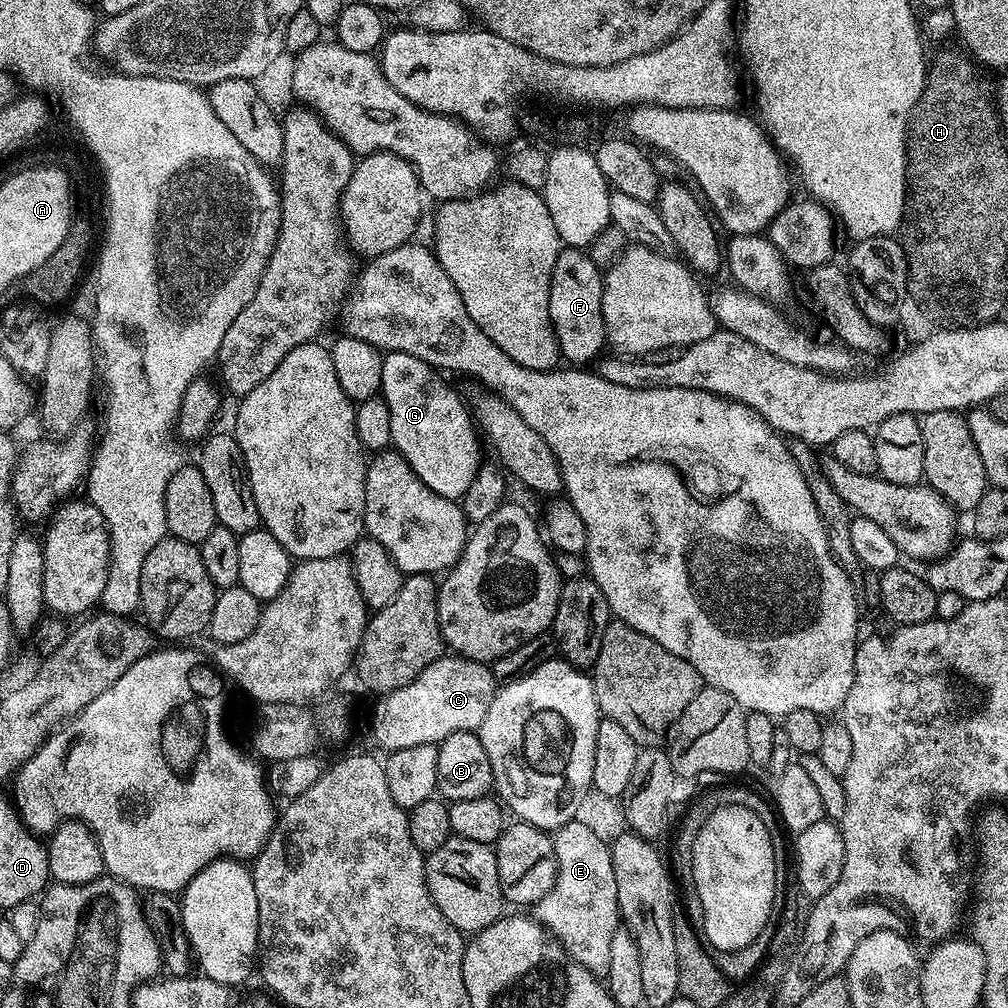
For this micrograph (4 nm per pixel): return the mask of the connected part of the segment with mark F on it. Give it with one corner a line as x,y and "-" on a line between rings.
561,247
554,274
550,278
550,322
560,347
560,355
569,365
584,366
605,351
604,319
602,318
602,270
588,257
587,251

